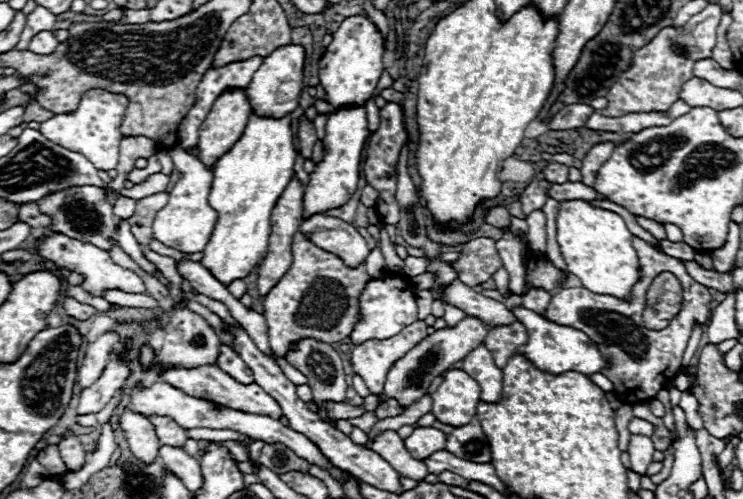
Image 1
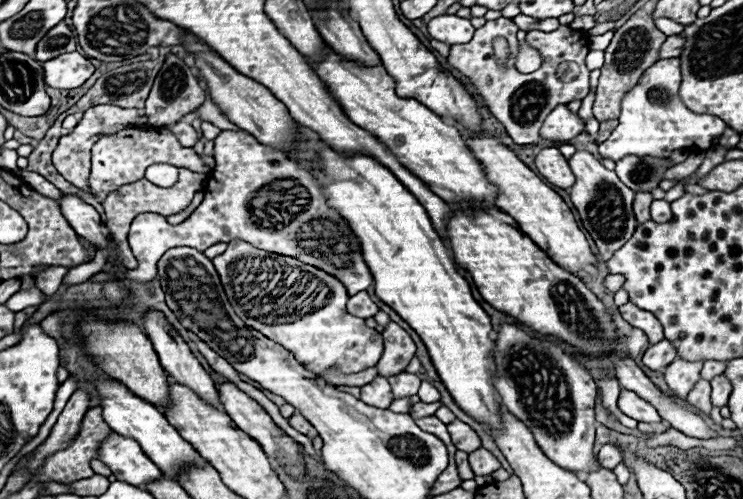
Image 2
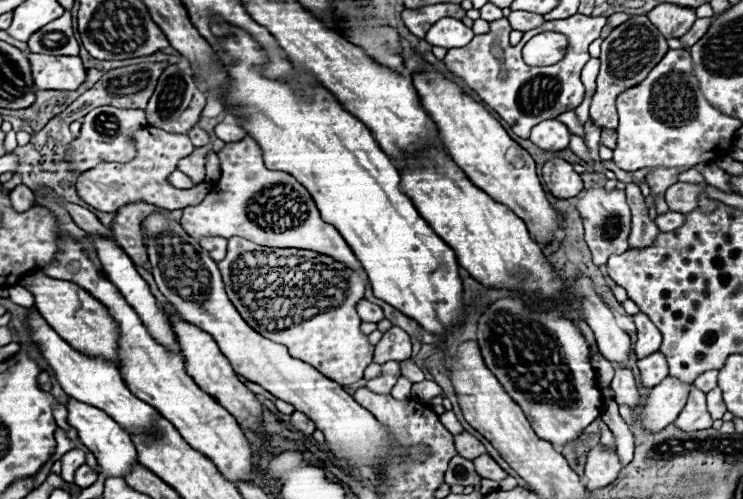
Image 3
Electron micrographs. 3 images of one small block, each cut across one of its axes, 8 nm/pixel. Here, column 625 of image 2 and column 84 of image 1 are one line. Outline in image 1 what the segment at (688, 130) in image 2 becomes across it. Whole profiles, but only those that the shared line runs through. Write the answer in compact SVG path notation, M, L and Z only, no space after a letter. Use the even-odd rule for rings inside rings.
M90 90L84 94L78 110L74 114L56 114L54 118L40 124L44 138L86 156L98 170L112 170L118 164L118 146L124 138L118 130L128 98L122 94L110 94L106 90Z

